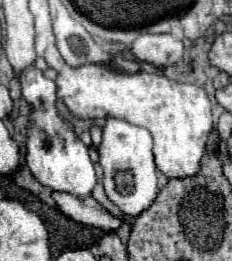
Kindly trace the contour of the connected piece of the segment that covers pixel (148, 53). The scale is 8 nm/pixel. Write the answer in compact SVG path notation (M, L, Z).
M143 34L129 46L137 62L147 62L157 68L173 66L183 56L183 42L171 34Z

